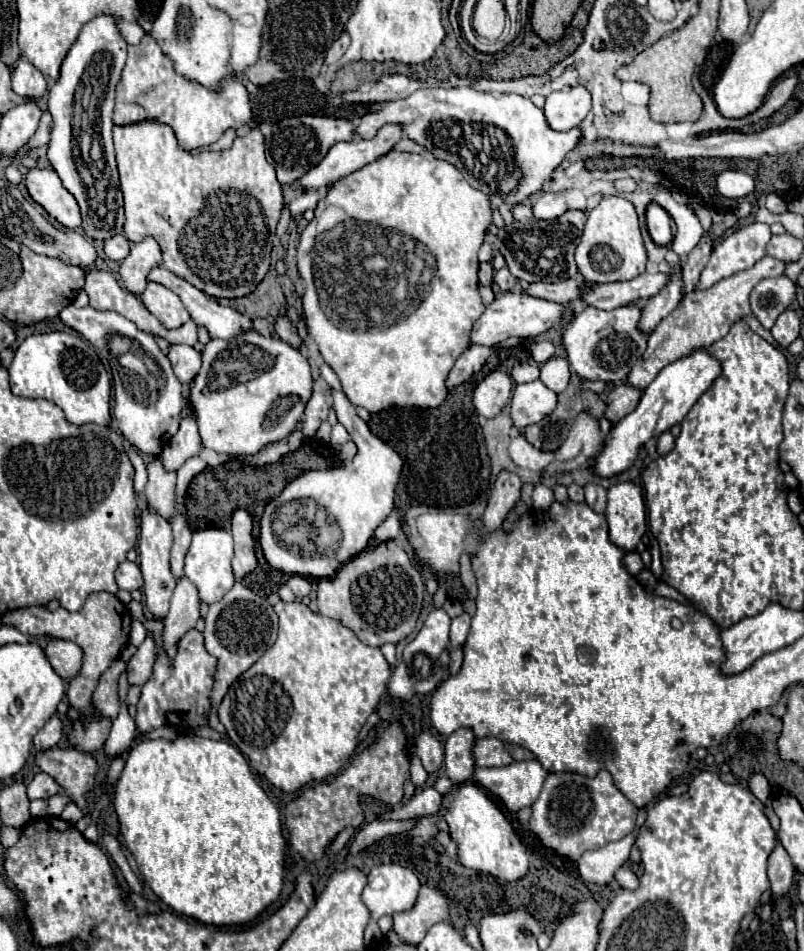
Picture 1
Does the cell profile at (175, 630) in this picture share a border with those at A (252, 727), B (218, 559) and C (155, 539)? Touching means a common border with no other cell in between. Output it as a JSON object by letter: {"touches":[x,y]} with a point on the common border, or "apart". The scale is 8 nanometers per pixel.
{"A":"apart","B":{"touches":[195,585]},"C":{"touches":[170,598]}}

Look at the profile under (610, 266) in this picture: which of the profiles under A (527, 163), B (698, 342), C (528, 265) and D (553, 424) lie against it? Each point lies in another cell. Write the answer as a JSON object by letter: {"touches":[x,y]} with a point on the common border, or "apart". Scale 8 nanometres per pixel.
{"A":"apart","B":"apart","C":{"touches":[578,243]},"D":"apart"}

